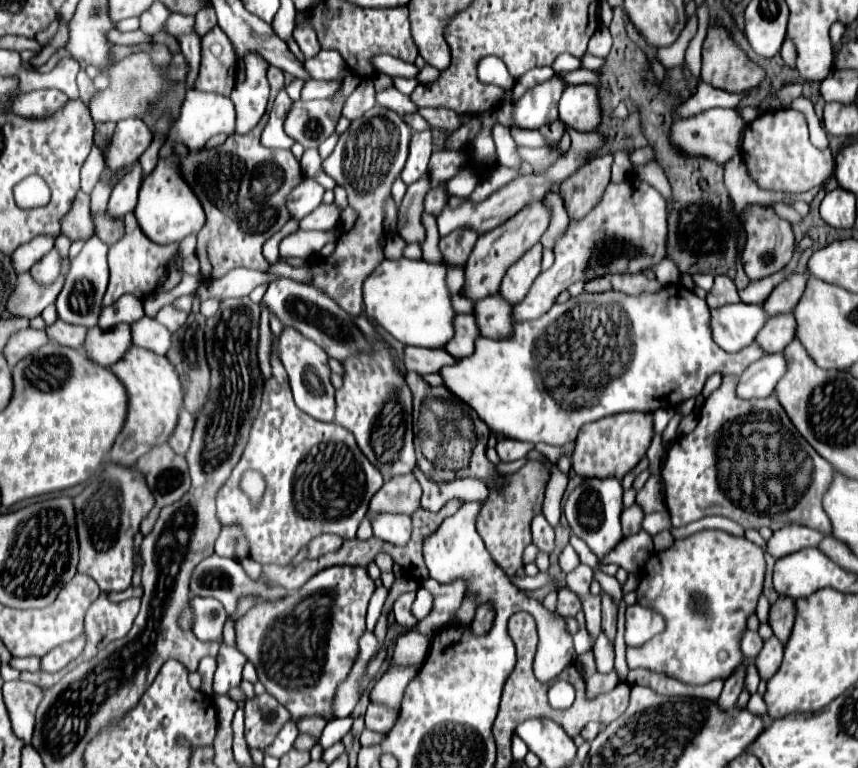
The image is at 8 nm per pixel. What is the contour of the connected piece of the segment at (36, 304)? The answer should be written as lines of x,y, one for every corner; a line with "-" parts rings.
29,273
17,277
17,287
13,295
9,295
9,303
5,305
13,317
33,319
41,315
41,311
51,305
63,287
63,277
59,277
53,287
39,287

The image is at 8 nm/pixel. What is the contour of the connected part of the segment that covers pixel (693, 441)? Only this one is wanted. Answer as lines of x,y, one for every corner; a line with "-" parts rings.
723,377
723,385
705,401
695,431
677,437
667,451
663,477
665,501
669,505
673,527
683,527
707,515
723,515
737,521
745,529
759,529
763,525
771,527
773,519
773,531
789,523
797,523
825,531
825,535
831,537
831,521
823,511
821,501
829,489
829,483
833,481
835,469
823,457
819,457
817,451
813,451
811,445
797,433
773,395
771,399
743,401
735,395
735,385
737,377

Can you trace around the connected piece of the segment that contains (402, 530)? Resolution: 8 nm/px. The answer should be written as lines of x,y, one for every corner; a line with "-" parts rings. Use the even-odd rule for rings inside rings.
377,513
371,519
373,535
389,541
393,545
405,545
411,537
411,517
409,515
389,515
389,513

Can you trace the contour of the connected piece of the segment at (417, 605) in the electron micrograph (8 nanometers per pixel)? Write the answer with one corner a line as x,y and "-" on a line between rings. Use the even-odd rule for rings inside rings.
421,587
421,589
417,591
417,599
415,599
413,607
411,607
411,613
413,613
418,620
421,620
429,614
431,607
433,607
433,597
431,597
429,591
425,591
425,589

